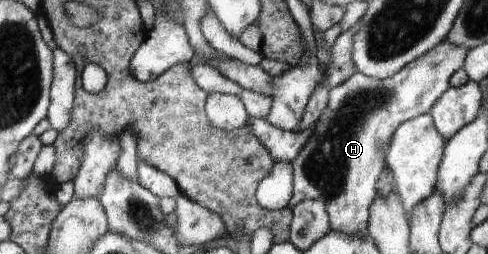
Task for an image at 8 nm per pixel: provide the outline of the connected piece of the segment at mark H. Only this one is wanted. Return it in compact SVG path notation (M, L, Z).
M444 39L442 43L438 43L424 55L416 57L414 61L389 78L374 79L356 71L344 83L332 88L328 95L328 105L316 122L316 129L312 131L310 139L306 141L306 145L302 147L302 151L298 153L293 163L292 199L288 207L292 209L304 199L323 200L330 217L332 231L340 231L350 237L366 235L370 219L369 207L376 197L376 183L382 169L387 165L384 147L388 145L388 141L391 141L394 131L401 123L429 113L436 100L450 88L450 77L456 71L463 69L468 51L470 49L456 47Z

